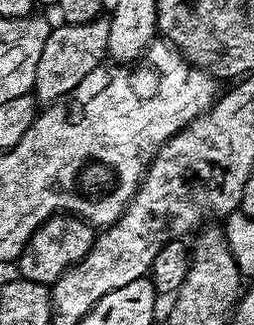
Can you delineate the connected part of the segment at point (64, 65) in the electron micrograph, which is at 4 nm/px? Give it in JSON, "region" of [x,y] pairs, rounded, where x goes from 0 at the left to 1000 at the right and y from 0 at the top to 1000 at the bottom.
{"region":[[[382,58],[319,77],[248,71],[193,86],[181,145],[165,145],[165,172],[150,178],[150,218],[134,295],[146,314],[201,317],[264,302],[370,218],[370,206],[413,197],[425,175],[425,111],[433,83],[421,62]]]}

